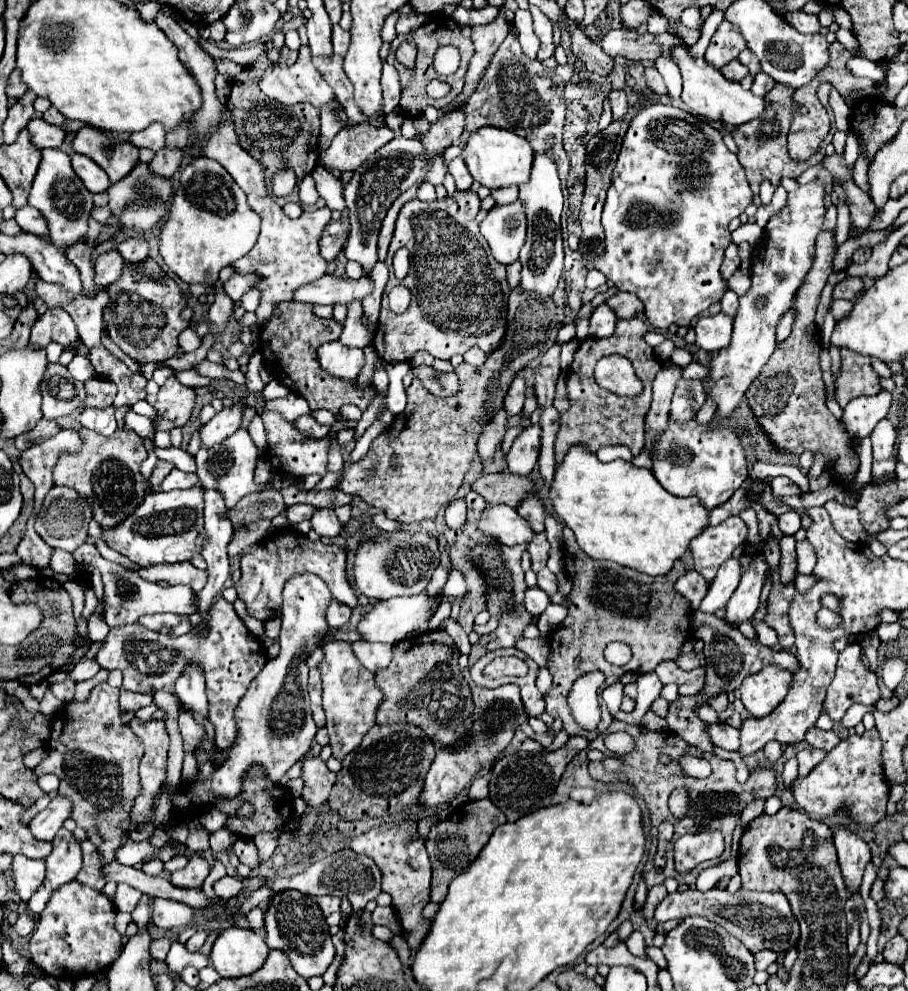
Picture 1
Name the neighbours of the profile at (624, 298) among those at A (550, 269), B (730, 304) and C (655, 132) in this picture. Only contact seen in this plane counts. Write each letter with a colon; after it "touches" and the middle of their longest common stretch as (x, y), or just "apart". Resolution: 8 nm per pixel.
A: apart
B: apart
C: touches (635, 295)

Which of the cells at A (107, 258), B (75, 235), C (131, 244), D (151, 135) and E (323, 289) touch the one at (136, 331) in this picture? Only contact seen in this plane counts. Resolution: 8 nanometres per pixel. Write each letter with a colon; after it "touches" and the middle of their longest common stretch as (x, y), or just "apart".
A: touches (120, 274)
B: apart
C: touches (137, 262)
D: apart
E: apart

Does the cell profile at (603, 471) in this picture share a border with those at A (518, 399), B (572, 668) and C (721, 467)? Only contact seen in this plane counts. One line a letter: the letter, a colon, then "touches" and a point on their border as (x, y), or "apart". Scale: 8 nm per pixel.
A: apart
B: touches (615, 561)
C: touches (678, 495)

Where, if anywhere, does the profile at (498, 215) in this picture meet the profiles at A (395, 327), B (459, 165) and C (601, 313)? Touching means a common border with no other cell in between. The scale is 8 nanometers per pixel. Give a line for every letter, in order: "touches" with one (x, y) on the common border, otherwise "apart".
A: touches (490, 250)
B: apart
C: apart

